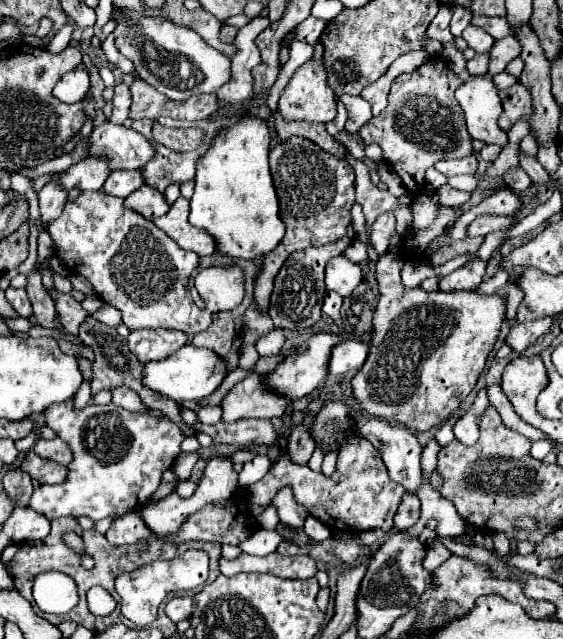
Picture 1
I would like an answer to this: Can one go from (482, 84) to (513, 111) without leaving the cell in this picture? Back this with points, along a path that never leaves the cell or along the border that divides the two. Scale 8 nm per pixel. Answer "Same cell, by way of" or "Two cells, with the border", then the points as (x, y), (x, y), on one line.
Two cells, with the border (499, 91), (499, 95), (503, 106), (503, 112), (500, 116), (498, 124), (501, 128), (501, 131), (507, 133)

